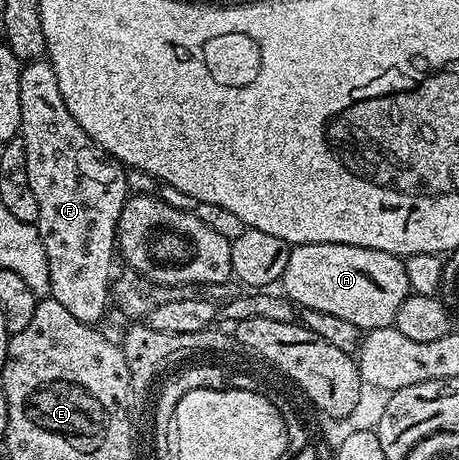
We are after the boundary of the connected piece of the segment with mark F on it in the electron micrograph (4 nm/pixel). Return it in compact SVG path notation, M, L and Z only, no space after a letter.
M37 60L27 63L21 69L20 83L18 84L20 98L22 100L22 124L18 135L19 141L24 143L26 148L26 176L30 176L30 188L34 188L34 196L38 196L38 220L34 223L37 232L42 236L42 244L46 248L46 260L50 264L50 296L66 308L66 312L71 312L75 318L89 324L100 324L107 312L110 310L110 287L114 282L112 274L112 257L115 259L118 254L118 243L116 240L116 225L122 216L124 203L130 197L130 187L128 184L128 170L123 162L116 161L115 158L104 153L92 137L84 131L82 124L70 116L70 108L66 108L66 100L62 100L62 88L58 88L58 76L54 72L52 63L47 60Z

